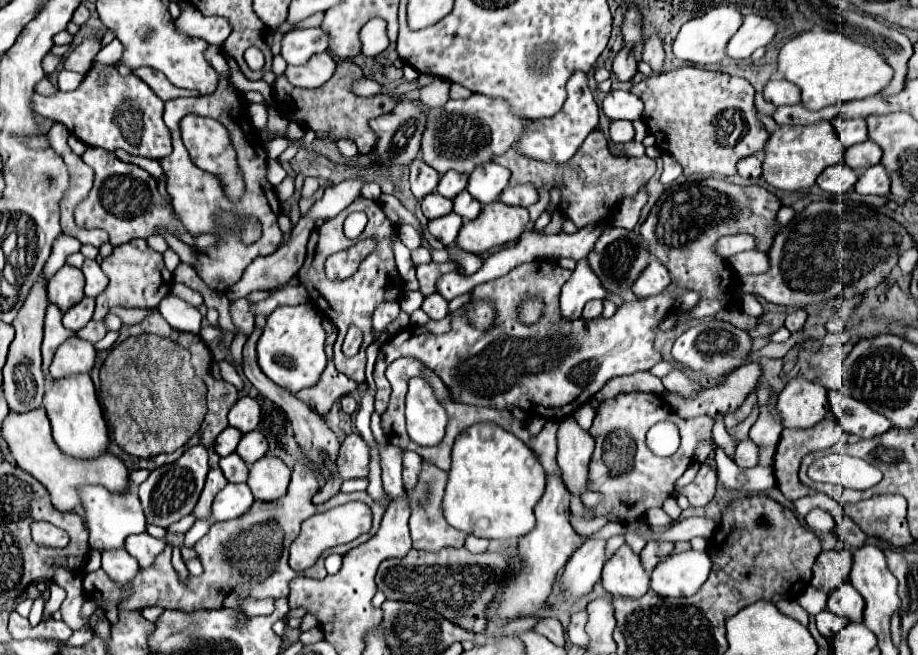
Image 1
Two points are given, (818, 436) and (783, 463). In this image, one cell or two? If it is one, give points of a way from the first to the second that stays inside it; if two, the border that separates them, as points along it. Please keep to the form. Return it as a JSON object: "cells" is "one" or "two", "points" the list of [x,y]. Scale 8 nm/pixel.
{"cells":"one","points":[[801,450]]}

